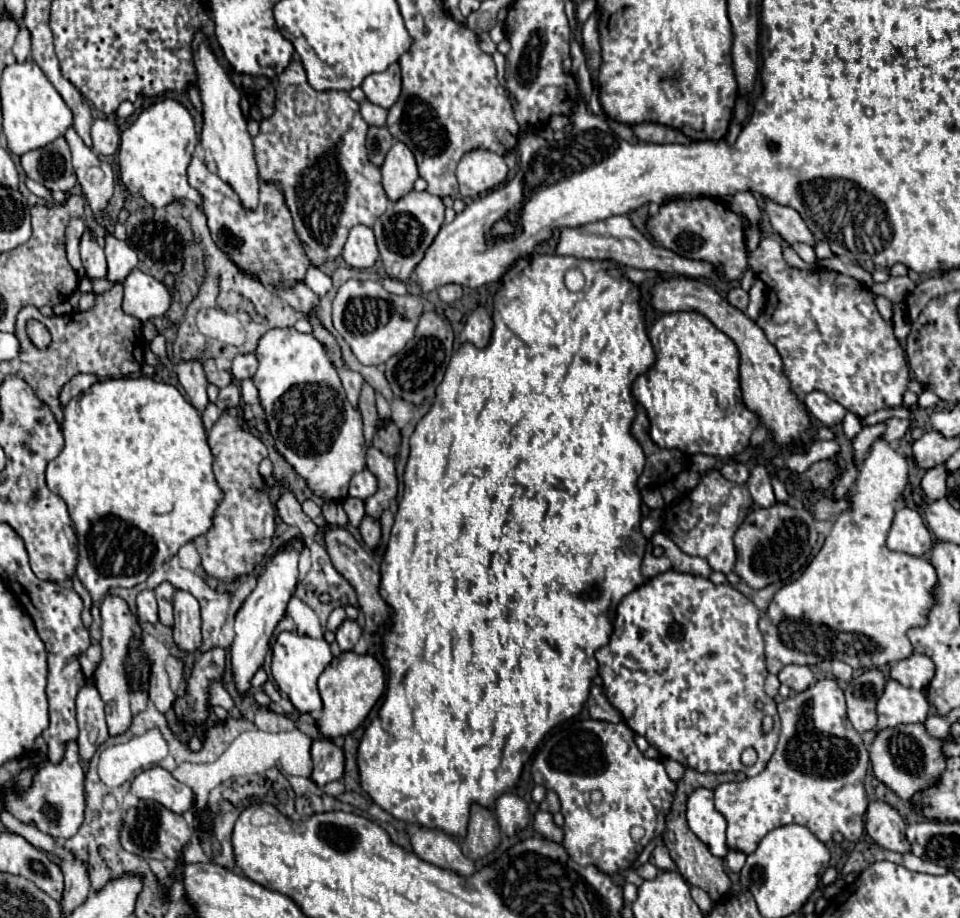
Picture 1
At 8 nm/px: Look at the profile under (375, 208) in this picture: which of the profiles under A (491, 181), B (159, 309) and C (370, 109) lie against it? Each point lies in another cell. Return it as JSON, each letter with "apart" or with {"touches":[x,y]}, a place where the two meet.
{"A":"apart","B":"apart","C":{"touches":[362,116]}}

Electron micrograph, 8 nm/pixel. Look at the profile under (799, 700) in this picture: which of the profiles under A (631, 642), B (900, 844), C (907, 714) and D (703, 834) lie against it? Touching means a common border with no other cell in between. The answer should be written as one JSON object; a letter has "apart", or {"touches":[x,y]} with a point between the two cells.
{"A":{"touches":[775,745]},"B":{"touches":[864,817]},"C":{"touches":[862,740]},"D":{"touches":[723,818]}}

